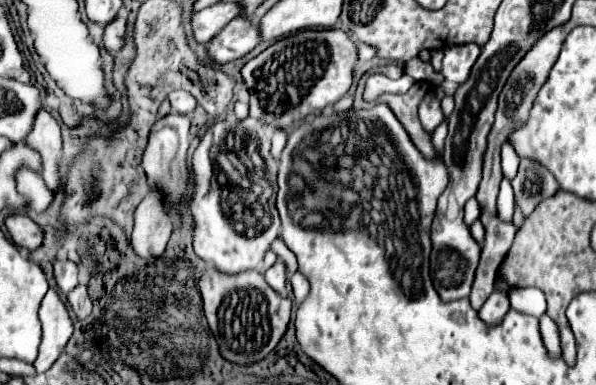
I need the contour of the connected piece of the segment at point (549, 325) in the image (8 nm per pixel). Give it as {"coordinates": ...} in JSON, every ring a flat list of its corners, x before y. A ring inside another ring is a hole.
{"coordinates":[[549,315,541,317,541,339,545,343,545,349,549,351,549,357,551,359,559,359,561,357,559,327,557,327,557,323,553,323,553,319]]}

